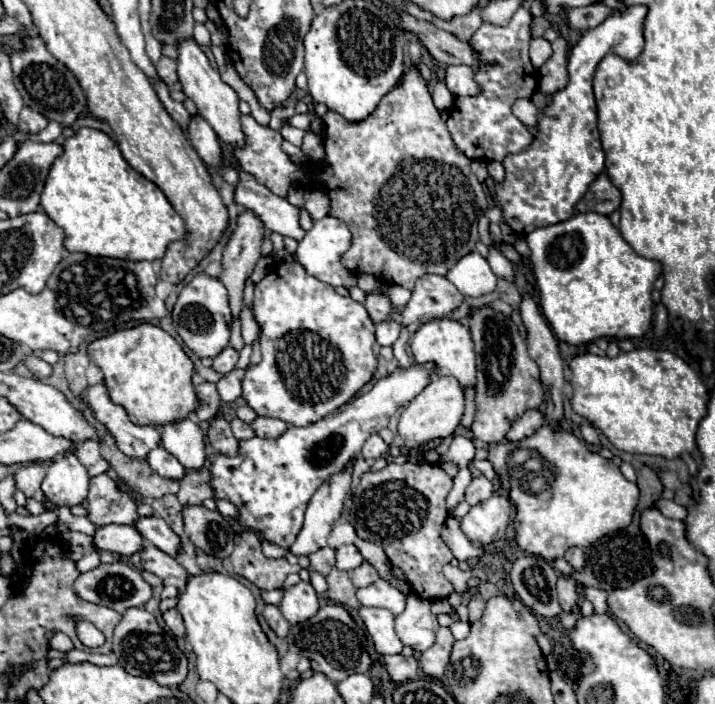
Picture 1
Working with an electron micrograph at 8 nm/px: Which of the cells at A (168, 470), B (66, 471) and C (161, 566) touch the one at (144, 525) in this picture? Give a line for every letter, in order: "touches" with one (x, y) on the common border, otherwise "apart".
A: apart
B: apart
C: touches (160, 549)

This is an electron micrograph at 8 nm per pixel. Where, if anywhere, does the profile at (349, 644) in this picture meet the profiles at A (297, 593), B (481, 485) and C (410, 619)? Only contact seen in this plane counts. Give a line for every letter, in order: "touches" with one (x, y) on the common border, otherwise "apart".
A: touches (310, 617)
B: apart
C: apart

